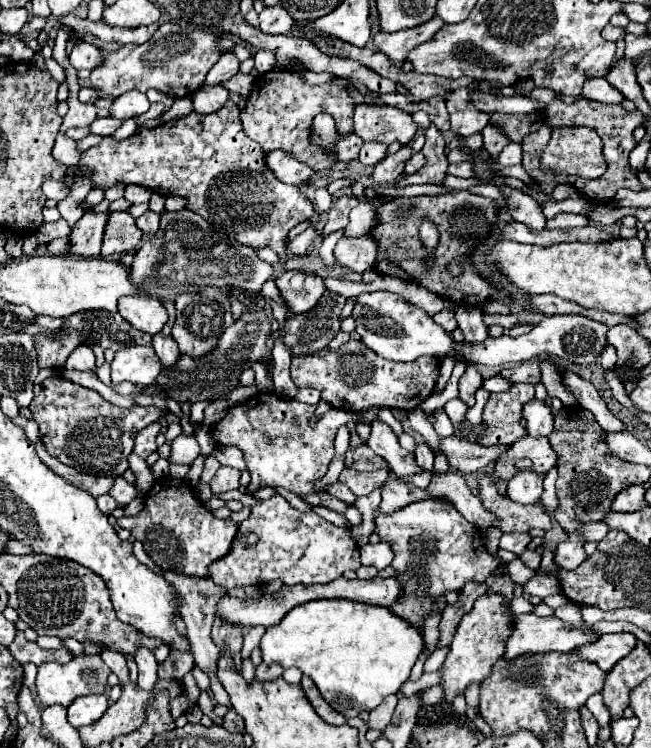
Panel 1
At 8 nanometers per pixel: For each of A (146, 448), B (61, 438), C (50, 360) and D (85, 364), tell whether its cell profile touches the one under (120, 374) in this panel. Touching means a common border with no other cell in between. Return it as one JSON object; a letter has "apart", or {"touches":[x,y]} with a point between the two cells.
{"A":"apart","B":"apart","C":{"touches":[133,345]},"D":"apart"}

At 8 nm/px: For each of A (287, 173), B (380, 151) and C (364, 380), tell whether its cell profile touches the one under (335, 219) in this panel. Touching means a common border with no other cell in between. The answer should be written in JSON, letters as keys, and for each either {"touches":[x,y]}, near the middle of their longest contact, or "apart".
{"A":"apart","B":"apart","C":"apart"}

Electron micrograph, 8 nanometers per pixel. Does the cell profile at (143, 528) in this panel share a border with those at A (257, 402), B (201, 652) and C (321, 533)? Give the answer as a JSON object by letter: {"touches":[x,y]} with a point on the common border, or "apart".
{"A":"apart","B":{"touches":[185,573]},"C":{"touches":[223,554]}}

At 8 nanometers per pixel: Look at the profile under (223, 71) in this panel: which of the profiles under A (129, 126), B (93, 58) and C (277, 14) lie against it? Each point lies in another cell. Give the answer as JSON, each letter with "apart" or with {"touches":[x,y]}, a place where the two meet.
{"A":"apart","B":"apart","C":"apart"}

